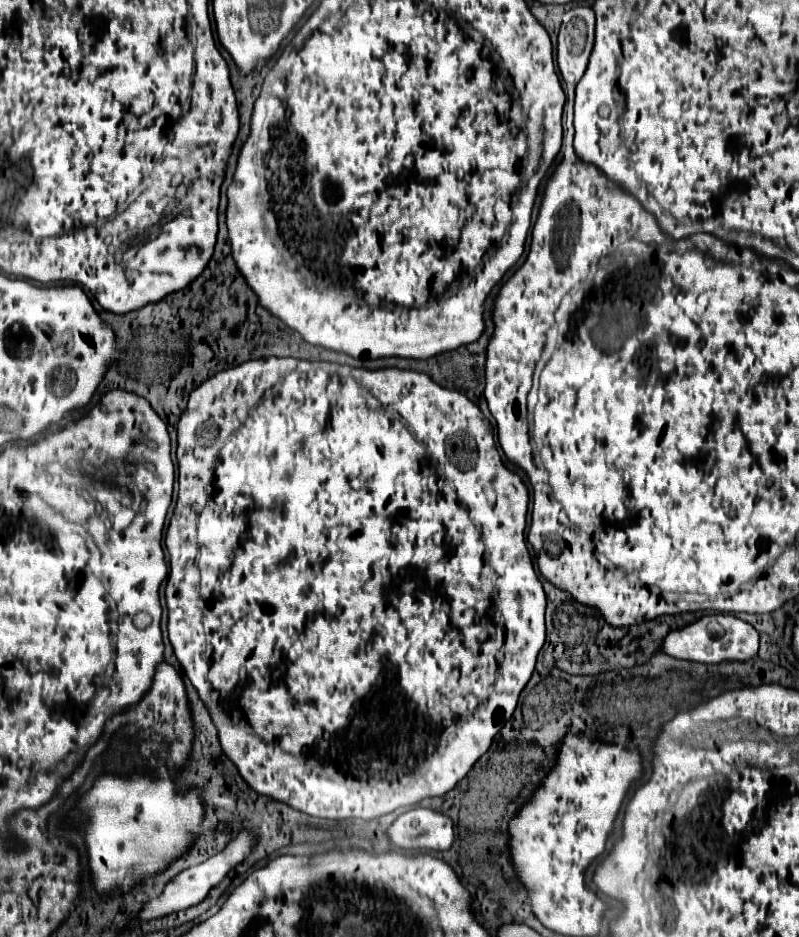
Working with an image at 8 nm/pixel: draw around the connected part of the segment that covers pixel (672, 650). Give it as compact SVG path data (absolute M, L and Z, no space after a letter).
M731 614L703 616L681 630L671 630L661 644L661 650L673 658L705 664L717 664L723 660L747 660L757 656L757 648L759 648L759 632L751 624Z

